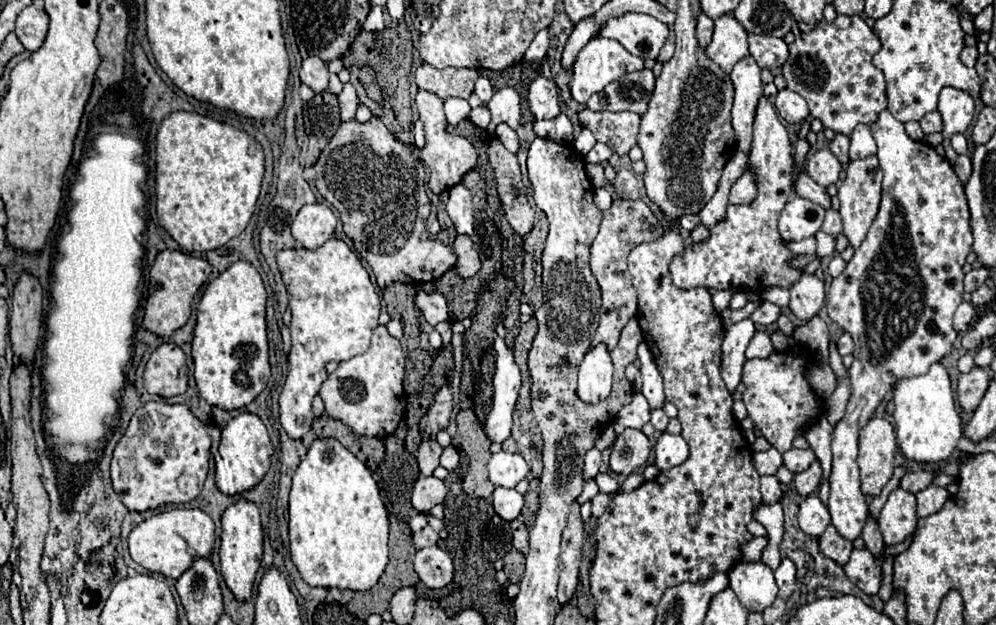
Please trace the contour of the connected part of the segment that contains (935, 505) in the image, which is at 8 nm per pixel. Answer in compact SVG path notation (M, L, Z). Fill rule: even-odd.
M935 484L927 486L923 492L917 494L917 516L927 518L931 514L937 514L947 500L949 500L949 492L945 488L939 488Z

